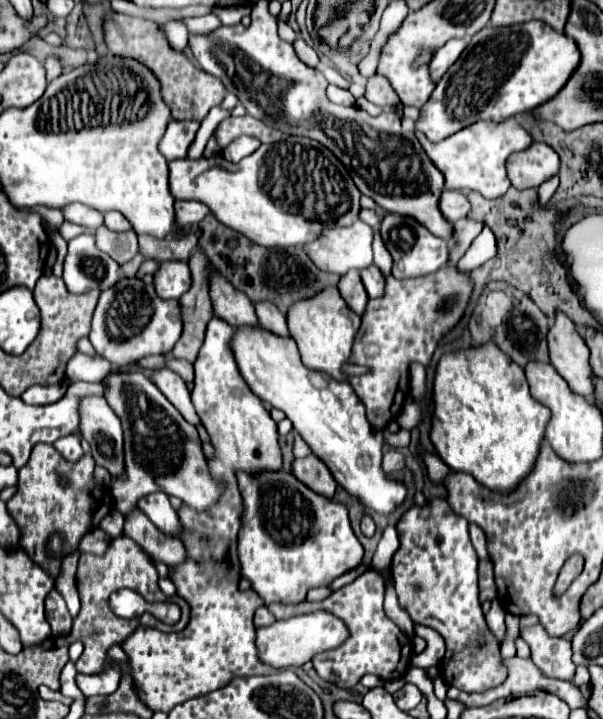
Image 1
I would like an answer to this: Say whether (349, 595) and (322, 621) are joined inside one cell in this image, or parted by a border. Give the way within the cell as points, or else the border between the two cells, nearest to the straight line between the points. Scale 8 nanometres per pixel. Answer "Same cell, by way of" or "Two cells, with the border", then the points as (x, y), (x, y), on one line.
Two cells, with the border (283, 620), (295, 615), (326, 611), (340, 617), (340, 620), (346, 625), (349, 632), (348, 639), (333, 650), (320, 652), (312, 660)

